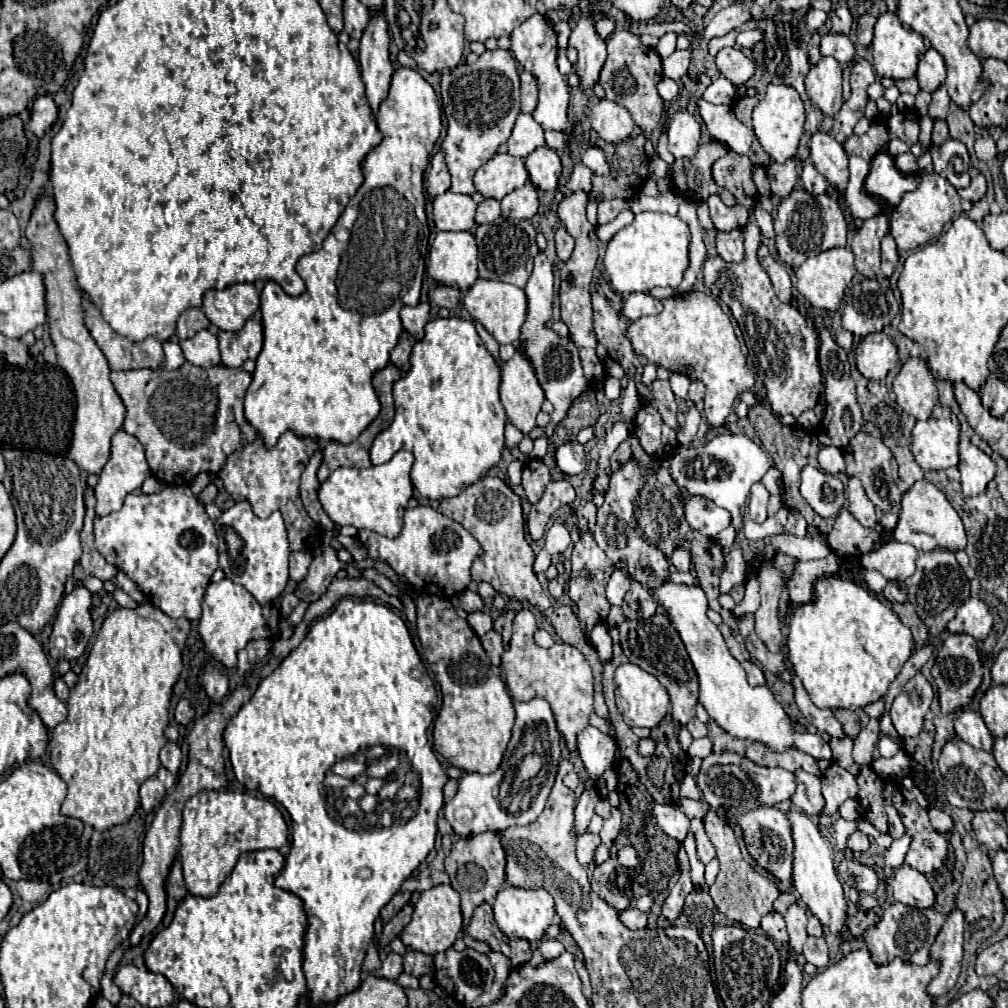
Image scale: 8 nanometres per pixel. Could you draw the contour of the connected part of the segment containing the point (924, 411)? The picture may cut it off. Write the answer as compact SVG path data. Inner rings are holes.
M909 358L903 364L893 380L893 392L897 404L917 420L927 420L937 404L935 378L921 358Z

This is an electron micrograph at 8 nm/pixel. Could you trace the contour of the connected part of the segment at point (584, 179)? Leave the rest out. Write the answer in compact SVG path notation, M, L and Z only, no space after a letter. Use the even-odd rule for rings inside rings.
M577 164L575 168L573 168L573 174L569 176L569 180L567 180L567 190L565 190L565 196L569 196L569 194L573 194L573 192L577 192L577 190L585 190L585 192L591 192L591 176L593 176L593 172L589 170L589 168L585 168L583 164Z

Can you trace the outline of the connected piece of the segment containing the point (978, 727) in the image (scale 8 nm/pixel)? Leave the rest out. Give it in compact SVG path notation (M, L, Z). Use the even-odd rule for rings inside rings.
M973 710L959 712L959 716L955 718L955 732L963 742L971 744L973 748L987 750L987 752L993 748L993 736L987 730L979 712Z

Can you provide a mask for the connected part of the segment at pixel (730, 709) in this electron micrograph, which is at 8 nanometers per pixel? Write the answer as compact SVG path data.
M663 582L655 588L655 600L665 608L673 626L677 628L695 672L699 676L699 702L707 710L709 718L715 720L725 732L749 742L761 742L773 752L785 752L789 748L801 750L813 758L831 760L831 748L819 734L801 734L787 718L783 706L775 700L767 686L749 686L743 666L731 656L719 628L707 618L707 598L699 586L685 586Z

